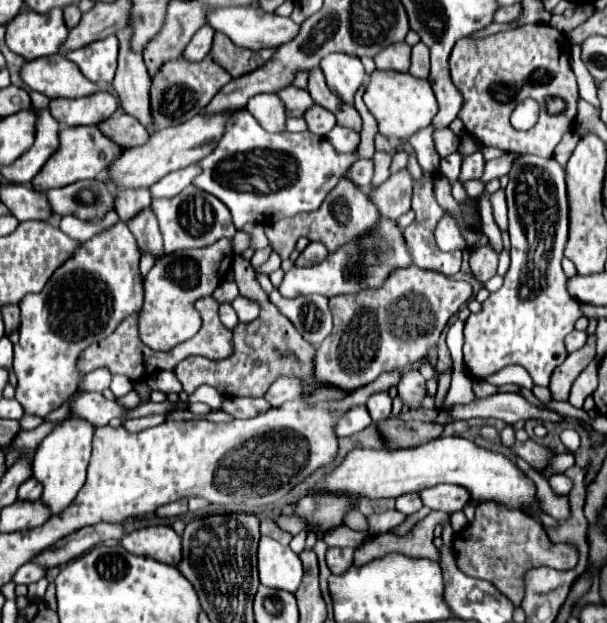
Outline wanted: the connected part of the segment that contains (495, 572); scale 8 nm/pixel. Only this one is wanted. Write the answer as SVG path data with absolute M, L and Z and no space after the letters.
M493 503L477 505L475 519L463 531L455 533L453 553L457 567L465 575L493 583L515 607L523 601L523 575L529 569L551 567L567 571L577 565L577 549L573 545L553 545L541 523L517 509L505 509Z

